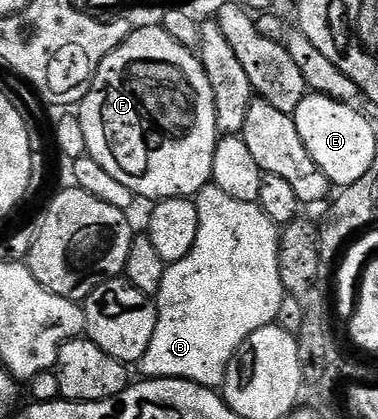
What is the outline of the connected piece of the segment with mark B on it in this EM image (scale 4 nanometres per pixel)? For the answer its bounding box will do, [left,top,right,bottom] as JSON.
[140,182,287,390]

